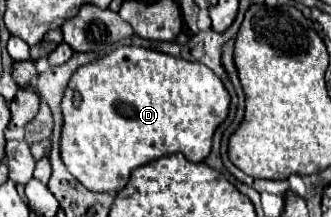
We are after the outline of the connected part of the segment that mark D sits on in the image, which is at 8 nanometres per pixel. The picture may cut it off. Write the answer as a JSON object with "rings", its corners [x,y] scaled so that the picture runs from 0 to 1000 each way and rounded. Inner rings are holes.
{"rings":[[[363,212],[356,230],[344,230],[338,249],[260,295],[248,313],[236,313],[236,332],[224,332],[224,350],[211,359],[211,387],[199,406],[193,461],[187,461],[187,535],[193,535],[193,581],[187,581],[187,636],[181,636],[181,710],[187,737],[205,774],[205,793],[242,839],[254,848],[266,876],[278,885],[326,885],[326,894],[350,894],[363,885],[387,829],[405,774],[435,765],[471,728],[489,719],[514,719],[514,710],[538,710],[550,700],[562,719],[562,737],[574,747],[616,747],[640,691],[640,627],[653,608],[653,590],[683,553],[689,535],[689,498],[695,498],[695,433],[677,406],[671,369],[616,295],[604,286],[574,286],[574,276],[550,276],[550,267],[526,267],[514,249],[489,249],[471,230],[447,230],[447,221],[417,221],[417,212]]]}

